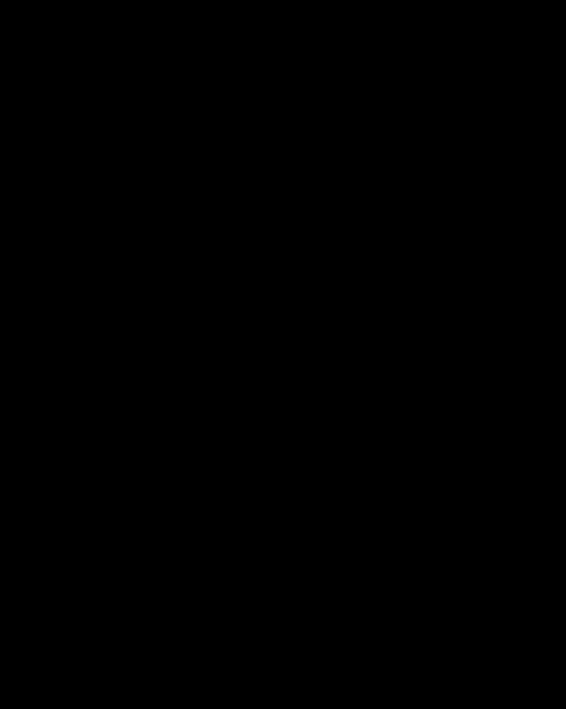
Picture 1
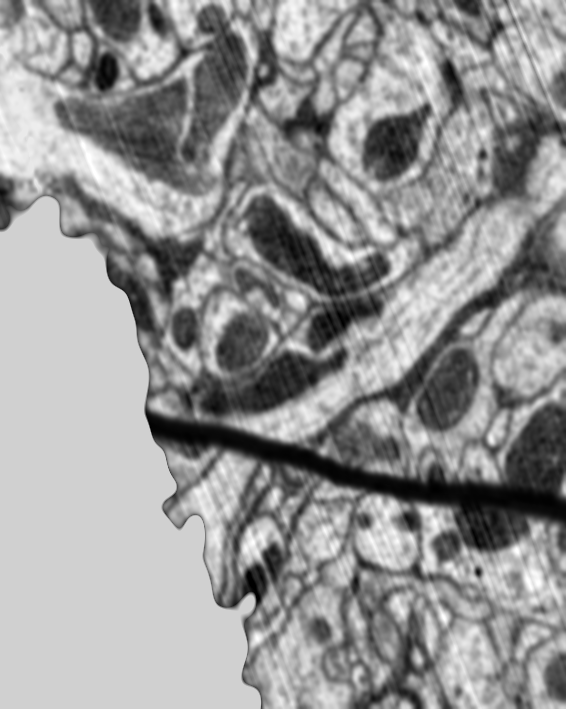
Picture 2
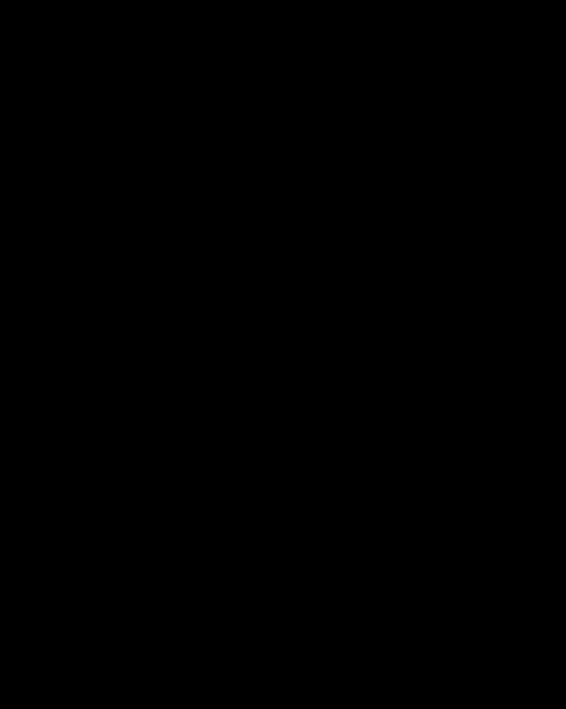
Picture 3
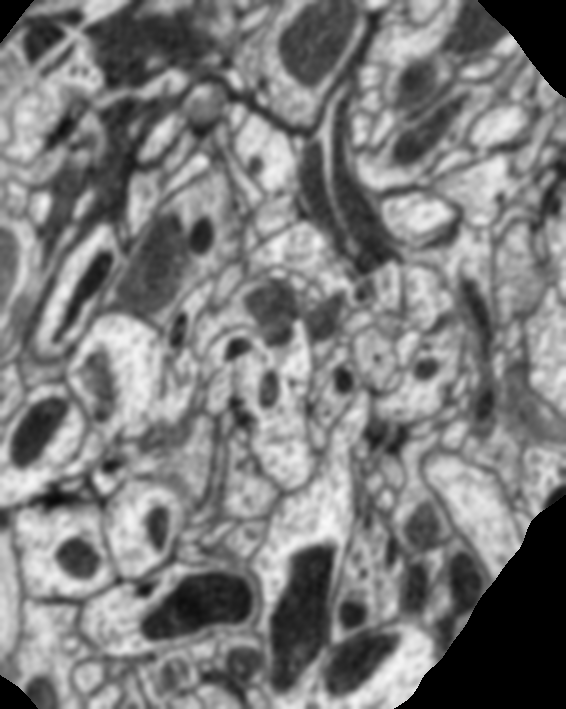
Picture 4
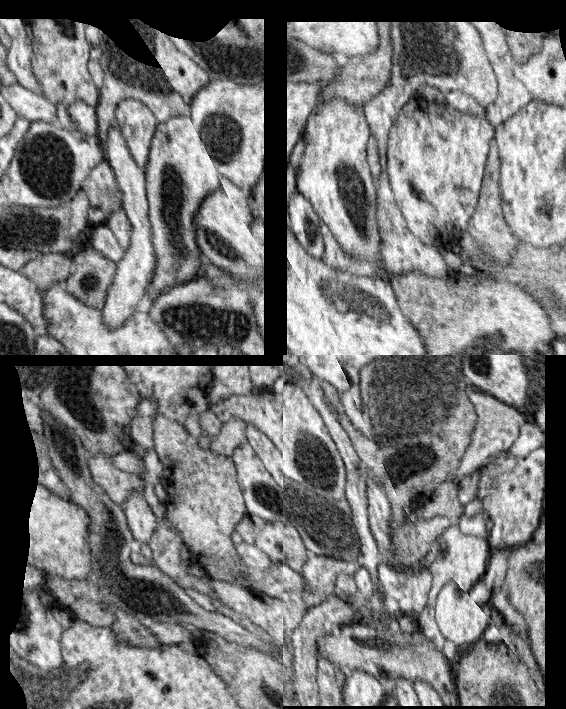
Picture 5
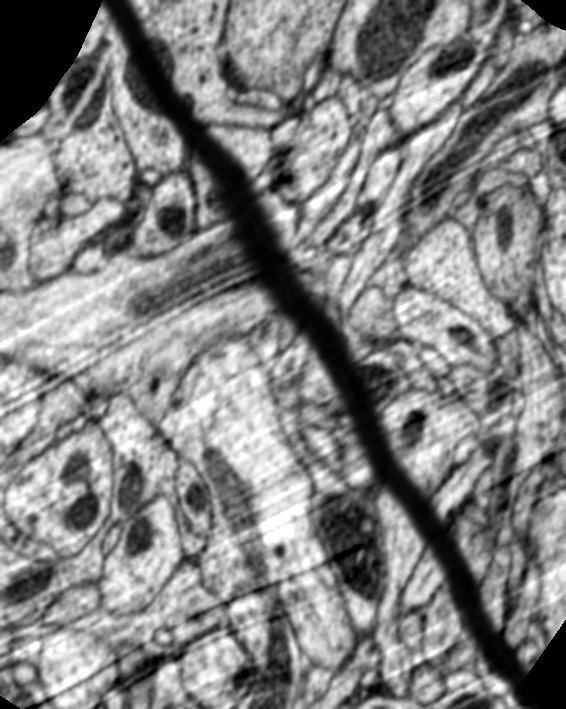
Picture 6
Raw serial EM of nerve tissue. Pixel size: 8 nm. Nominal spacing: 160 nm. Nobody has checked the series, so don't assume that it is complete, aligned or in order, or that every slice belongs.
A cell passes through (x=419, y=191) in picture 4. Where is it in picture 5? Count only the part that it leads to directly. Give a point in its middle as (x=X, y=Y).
(x=364, y=694)

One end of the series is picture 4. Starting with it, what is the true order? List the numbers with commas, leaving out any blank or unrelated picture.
4, 5, 6, 2

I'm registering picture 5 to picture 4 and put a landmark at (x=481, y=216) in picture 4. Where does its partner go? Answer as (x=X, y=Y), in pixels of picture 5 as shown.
(x=311, y=692)

